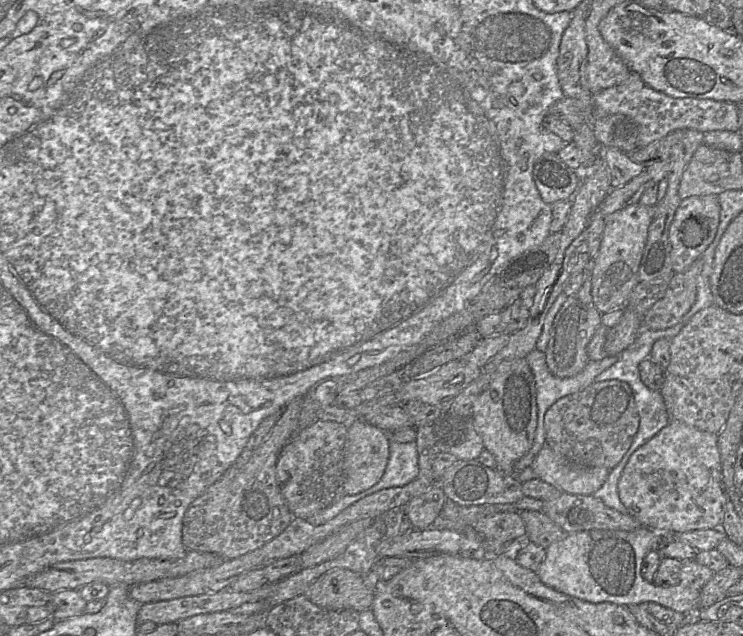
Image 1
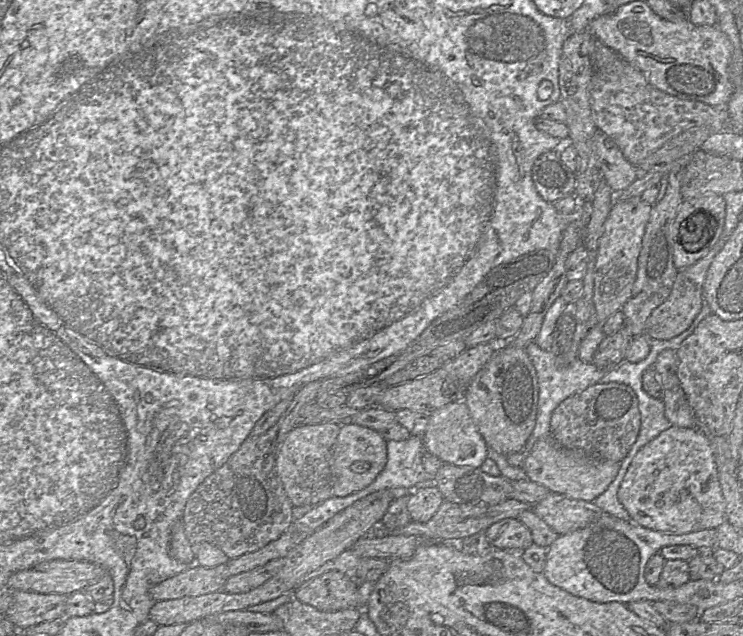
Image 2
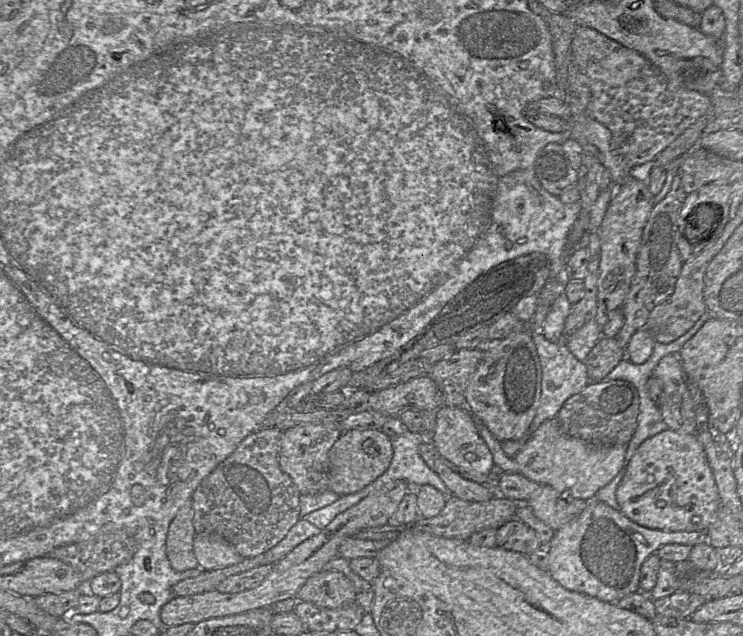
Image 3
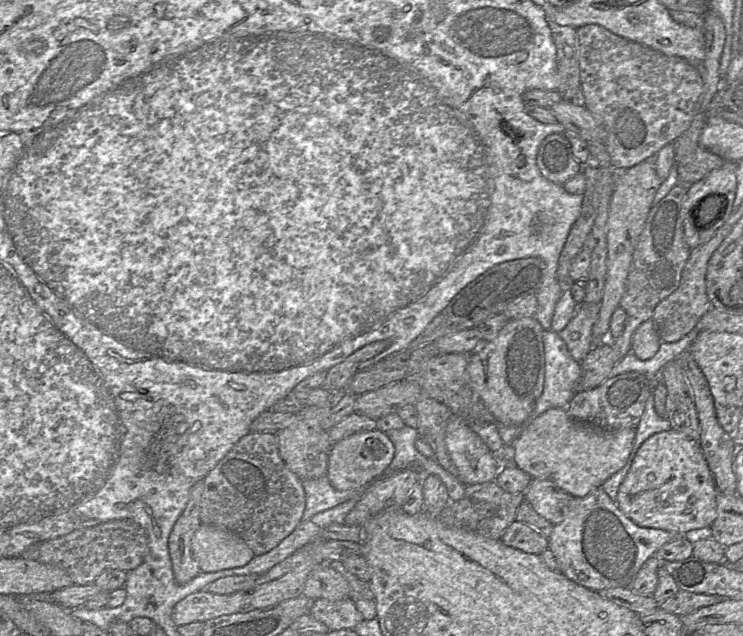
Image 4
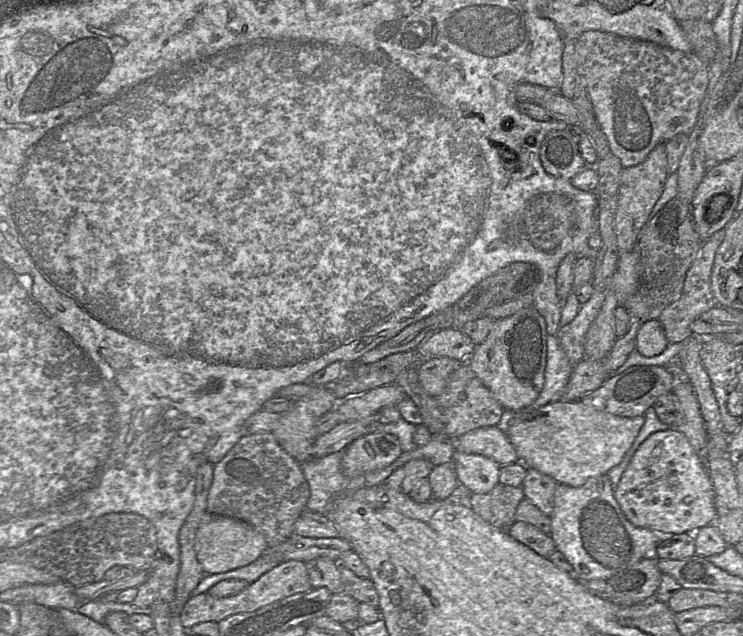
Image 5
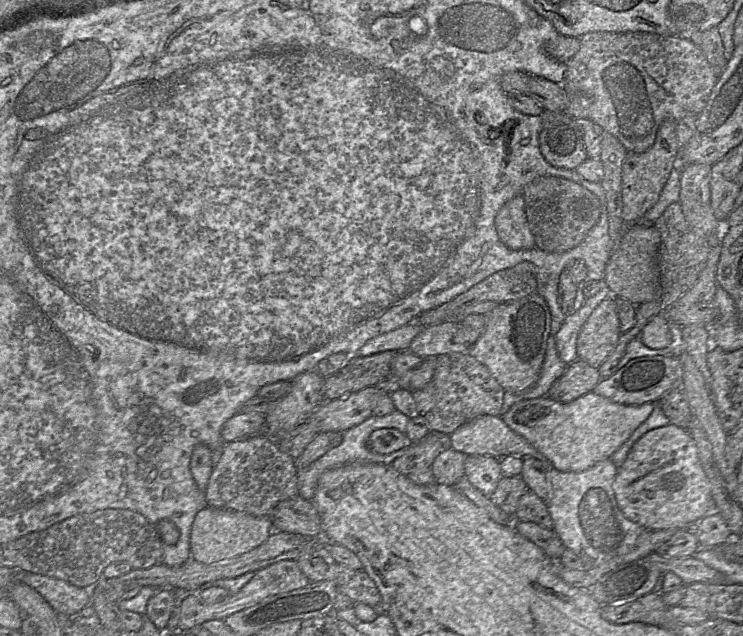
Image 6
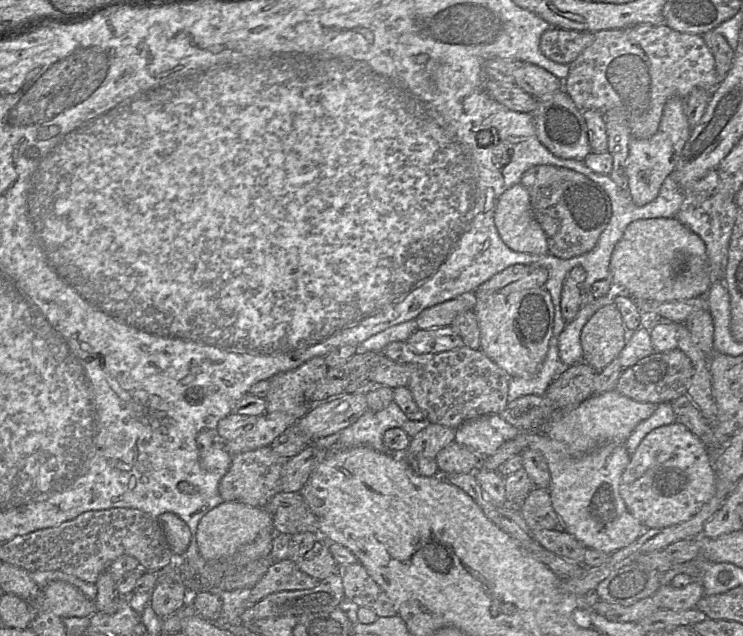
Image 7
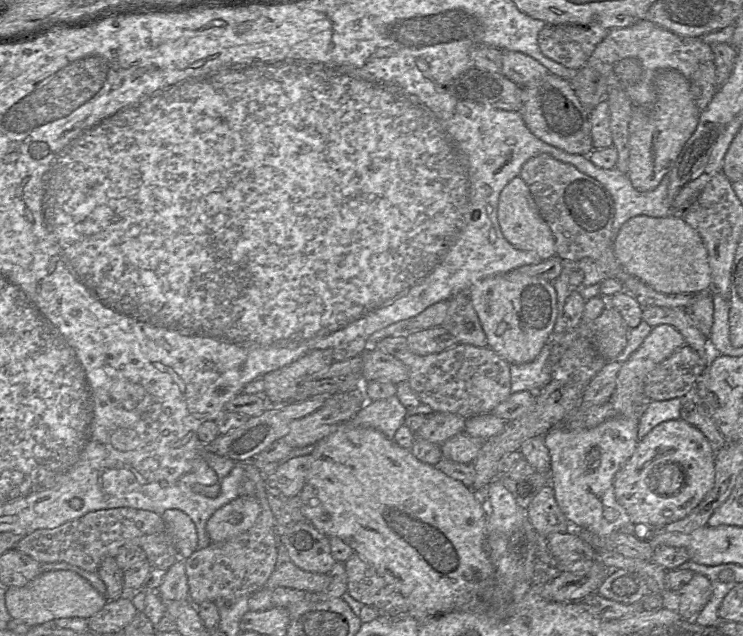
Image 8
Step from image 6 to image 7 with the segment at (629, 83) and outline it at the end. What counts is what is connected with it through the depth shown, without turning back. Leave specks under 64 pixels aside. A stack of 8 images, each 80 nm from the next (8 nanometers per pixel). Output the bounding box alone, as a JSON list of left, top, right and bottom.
[563,24,717,139]

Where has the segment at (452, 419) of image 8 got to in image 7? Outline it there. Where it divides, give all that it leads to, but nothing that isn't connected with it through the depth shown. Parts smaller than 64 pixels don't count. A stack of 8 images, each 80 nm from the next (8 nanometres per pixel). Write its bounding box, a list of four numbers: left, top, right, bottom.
[403,423,456,460]

